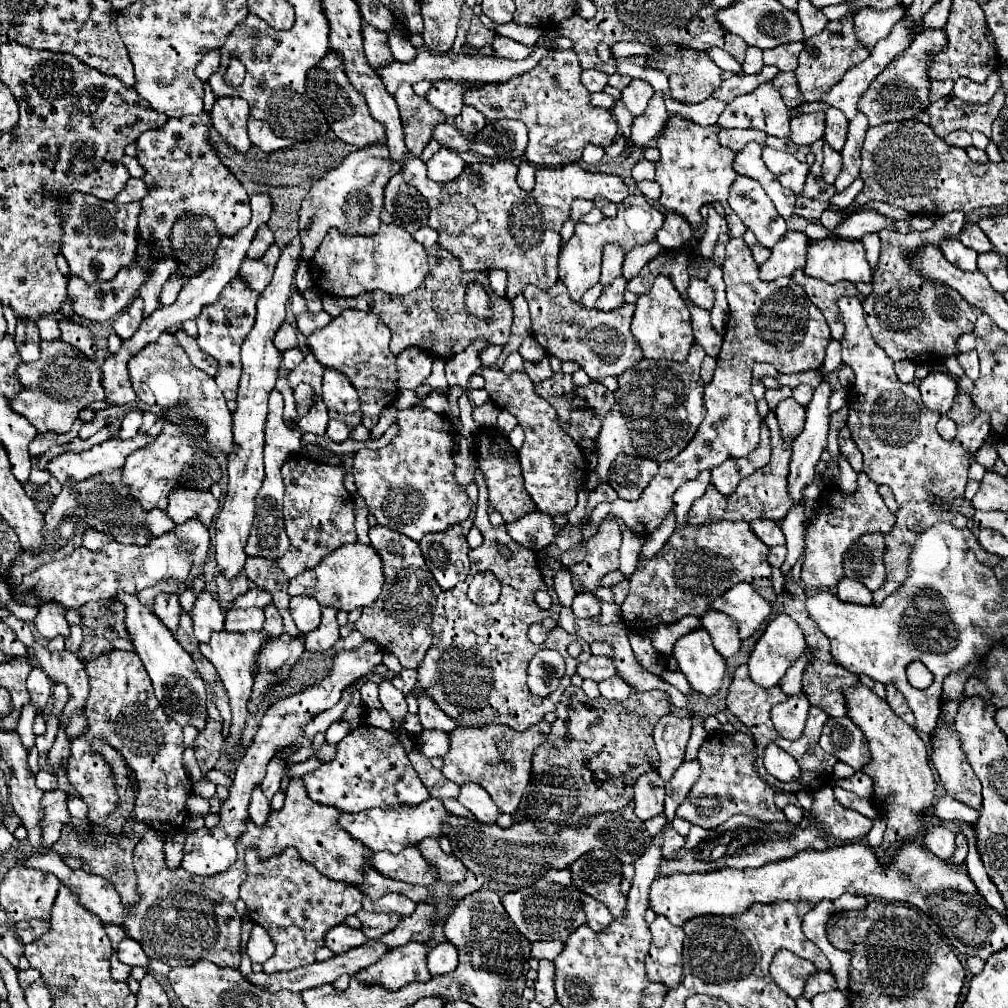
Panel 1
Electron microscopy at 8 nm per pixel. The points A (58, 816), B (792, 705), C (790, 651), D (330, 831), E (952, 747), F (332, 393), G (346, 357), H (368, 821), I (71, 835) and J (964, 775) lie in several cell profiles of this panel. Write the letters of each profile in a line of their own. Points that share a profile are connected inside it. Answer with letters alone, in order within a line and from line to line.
A
B
C
D
E J
F
G
H
I

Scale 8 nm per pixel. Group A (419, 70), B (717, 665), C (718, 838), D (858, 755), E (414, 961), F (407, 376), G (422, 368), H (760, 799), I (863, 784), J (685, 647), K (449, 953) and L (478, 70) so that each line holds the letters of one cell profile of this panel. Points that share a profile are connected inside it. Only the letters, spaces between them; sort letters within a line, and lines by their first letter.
A L
B J
C
D
E
F G
H
I
K

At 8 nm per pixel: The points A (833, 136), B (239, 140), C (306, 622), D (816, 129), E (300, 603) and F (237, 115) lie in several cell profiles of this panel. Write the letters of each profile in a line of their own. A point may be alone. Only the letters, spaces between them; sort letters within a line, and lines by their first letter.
A
B F
C E
D

